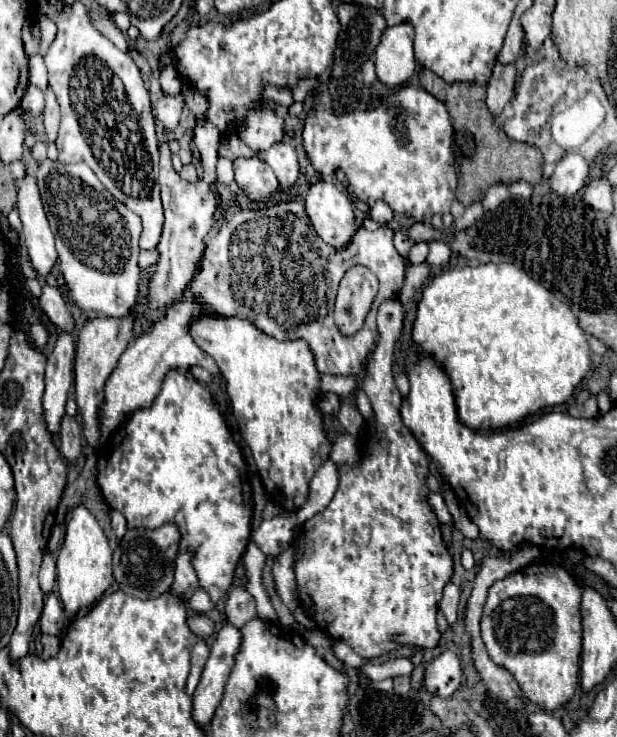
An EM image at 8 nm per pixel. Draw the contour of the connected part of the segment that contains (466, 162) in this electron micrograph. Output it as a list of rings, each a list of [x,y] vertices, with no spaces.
[[[421,68],[419,70],[421,86],[433,94],[435,98],[443,100],[451,124],[453,124],[453,138],[459,148],[459,184],[457,184],[457,200],[465,206],[481,200],[485,190],[493,184],[511,184],[517,180],[525,180],[529,184],[539,184],[543,180],[543,154],[537,146],[509,140],[509,136],[495,124],[487,104],[485,104],[485,86],[469,84],[469,82],[445,82],[435,72]]]

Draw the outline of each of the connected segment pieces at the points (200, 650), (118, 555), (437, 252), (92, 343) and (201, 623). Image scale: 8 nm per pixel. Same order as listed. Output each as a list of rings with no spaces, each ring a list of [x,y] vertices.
[[[199,640],[191,650],[191,672],[189,672],[187,686],[185,686],[185,692],[189,696],[193,696],[193,692],[195,692],[195,686],[201,678],[201,672],[203,672],[203,666],[205,666],[207,658],[209,658],[209,646],[203,640]]]
[[[165,524],[155,530],[133,528],[121,538],[113,554],[113,576],[119,582],[119,588],[135,598],[157,598],[169,592],[175,572],[175,556],[179,552],[179,528],[175,524]]]
[[[431,242],[429,248],[431,248],[431,252],[429,252],[429,256],[427,256],[427,262],[429,262],[431,266],[443,266],[443,264],[449,262],[451,248],[449,248],[447,244],[443,244],[443,242]]]
[[[131,310],[123,318],[91,318],[79,332],[77,338],[77,356],[75,356],[75,400],[79,412],[83,414],[83,430],[87,442],[97,448],[99,444],[99,406],[103,402],[103,386],[107,376],[113,372],[119,356],[133,340],[133,326],[135,326],[137,312]]]
[[[195,614],[195,616],[191,616],[191,618],[187,620],[187,624],[189,624],[191,632],[197,634],[199,638],[207,638],[207,636],[211,636],[211,634],[215,632],[213,620],[211,620],[209,616],[205,616],[205,614]]]

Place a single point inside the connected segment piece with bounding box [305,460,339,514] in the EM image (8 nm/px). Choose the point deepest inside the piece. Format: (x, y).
(324, 483)

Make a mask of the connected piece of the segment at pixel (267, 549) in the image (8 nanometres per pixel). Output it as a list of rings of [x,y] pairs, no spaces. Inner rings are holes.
[[[275,516],[271,520],[261,522],[261,526],[253,532],[253,542],[267,554],[277,556],[283,550],[281,538],[293,538],[295,520],[291,516]]]

